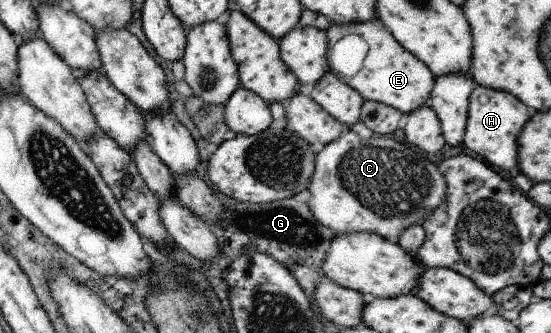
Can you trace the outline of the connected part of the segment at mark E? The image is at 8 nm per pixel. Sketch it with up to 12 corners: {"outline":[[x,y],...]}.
{"outline":[[380,19],[332,23],[339,40],[368,43],[362,68],[335,74],[364,101],[410,114],[424,106],[434,74]]}

